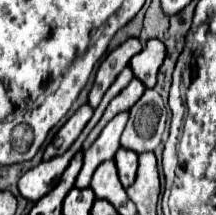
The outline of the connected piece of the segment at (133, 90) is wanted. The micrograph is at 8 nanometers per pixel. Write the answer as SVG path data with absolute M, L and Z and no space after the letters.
M132 79L130 85L128 85L124 91L120 91L120 93L110 101L110 105L106 107L102 119L96 123L96 127L94 127L94 129L90 131L90 135L86 137L84 149L88 149L88 147L96 141L96 137L100 135L100 131L106 127L106 123L108 123L112 117L116 117L116 113L130 111L130 105L134 105L134 103L142 97L142 93L144 93L144 85L142 85L140 81L136 81L136 79Z

